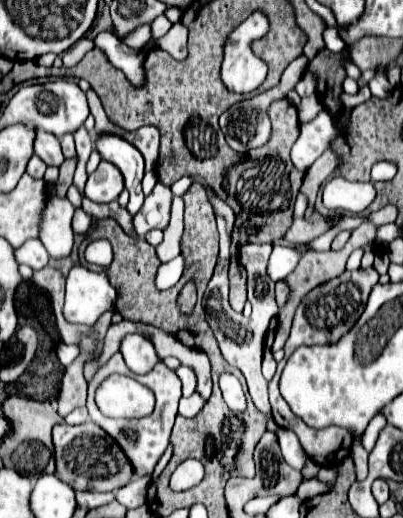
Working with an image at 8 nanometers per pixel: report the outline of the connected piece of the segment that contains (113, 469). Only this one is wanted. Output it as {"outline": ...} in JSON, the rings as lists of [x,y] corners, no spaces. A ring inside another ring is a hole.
{"outline":[[[56,425],[52,429],[54,443],[54,459],[56,459],[56,477],[68,483],[74,491],[116,491],[132,479],[130,463],[126,463],[126,455],[122,449],[96,425]]]}

